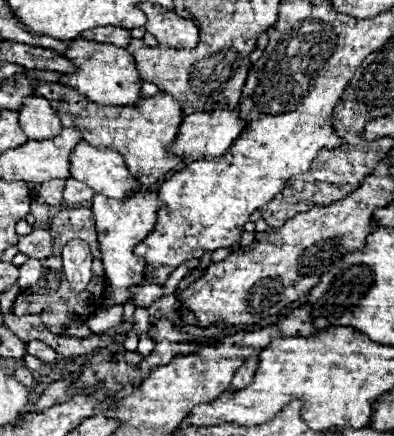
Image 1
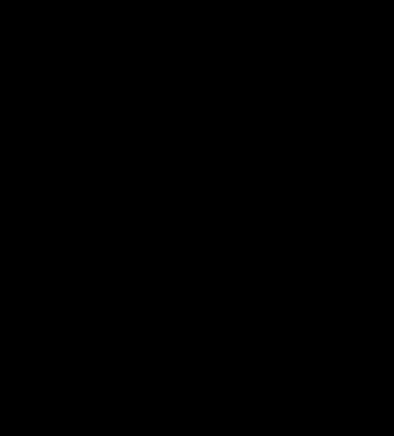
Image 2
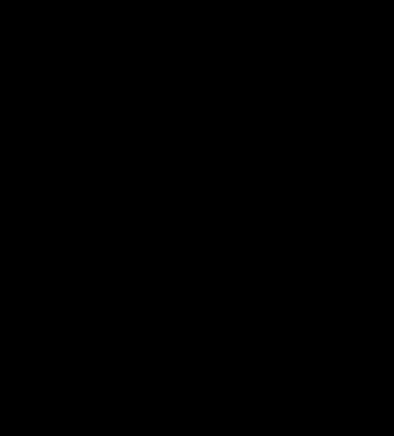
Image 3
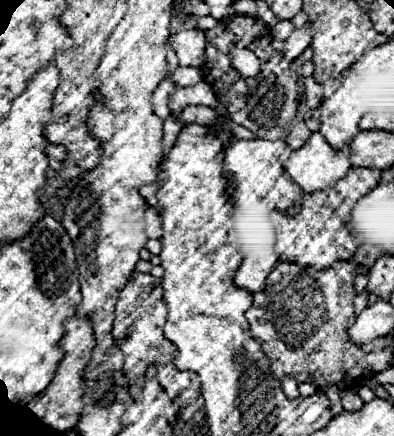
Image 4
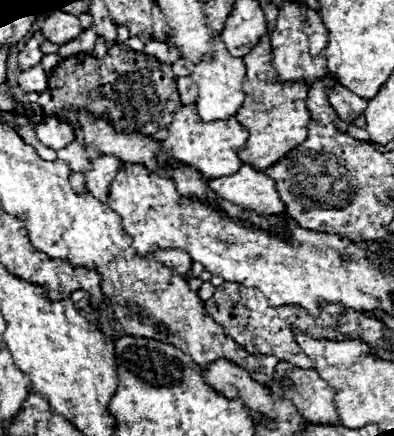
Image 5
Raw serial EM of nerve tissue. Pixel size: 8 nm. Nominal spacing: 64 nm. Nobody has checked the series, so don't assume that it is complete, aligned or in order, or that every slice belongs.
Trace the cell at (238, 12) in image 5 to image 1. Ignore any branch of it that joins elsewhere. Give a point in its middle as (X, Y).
(38, 122)

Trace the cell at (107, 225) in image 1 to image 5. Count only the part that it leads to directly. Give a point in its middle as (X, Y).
(213, 148)

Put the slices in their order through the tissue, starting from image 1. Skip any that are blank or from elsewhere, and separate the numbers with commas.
1, 4, 5

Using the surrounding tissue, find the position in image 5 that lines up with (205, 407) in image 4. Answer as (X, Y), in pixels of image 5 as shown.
(365, 314)

